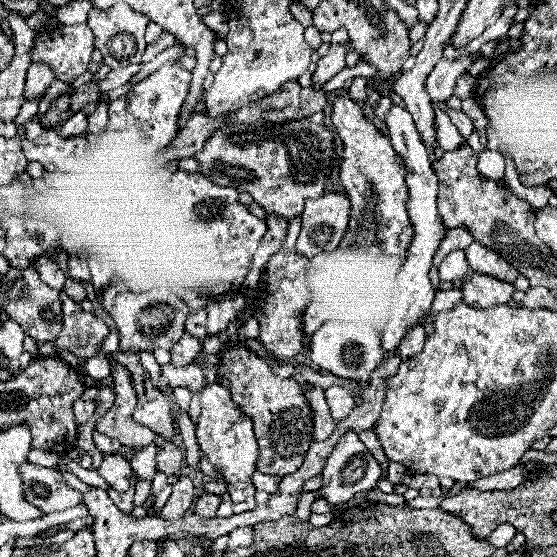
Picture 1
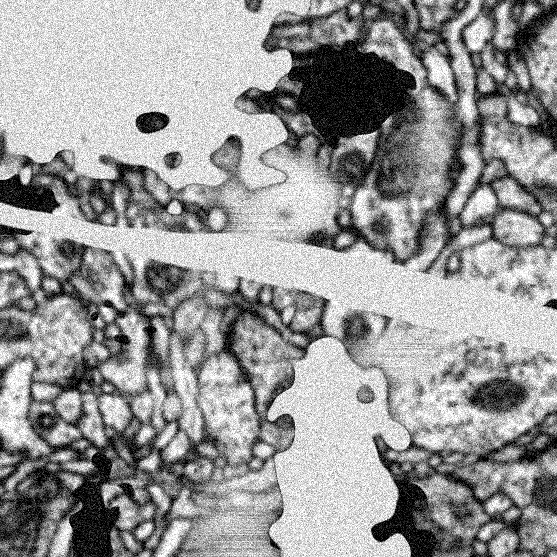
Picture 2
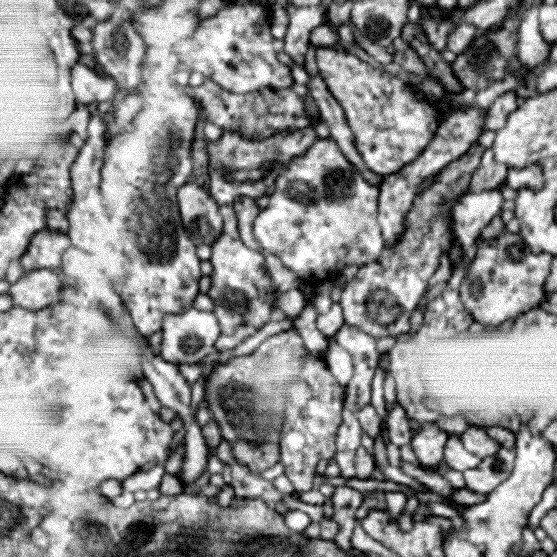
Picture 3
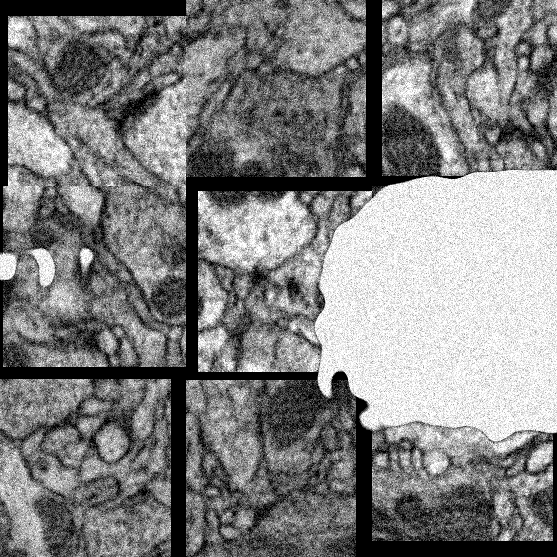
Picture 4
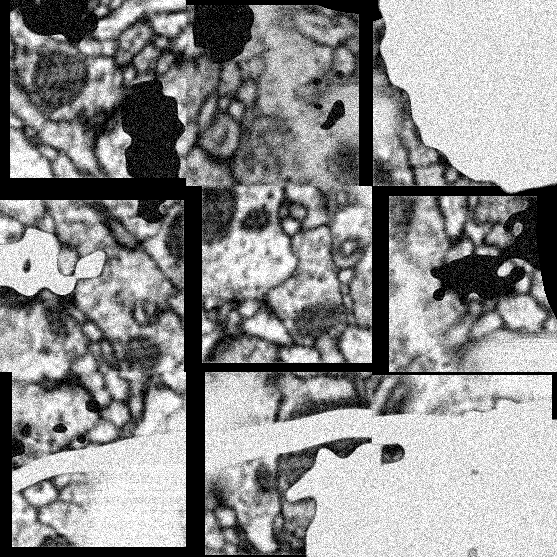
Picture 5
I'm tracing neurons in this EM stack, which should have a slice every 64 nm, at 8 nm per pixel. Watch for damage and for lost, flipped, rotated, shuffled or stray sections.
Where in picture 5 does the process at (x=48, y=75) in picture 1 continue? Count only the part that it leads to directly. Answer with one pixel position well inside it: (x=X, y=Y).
(x=86, y=46)

